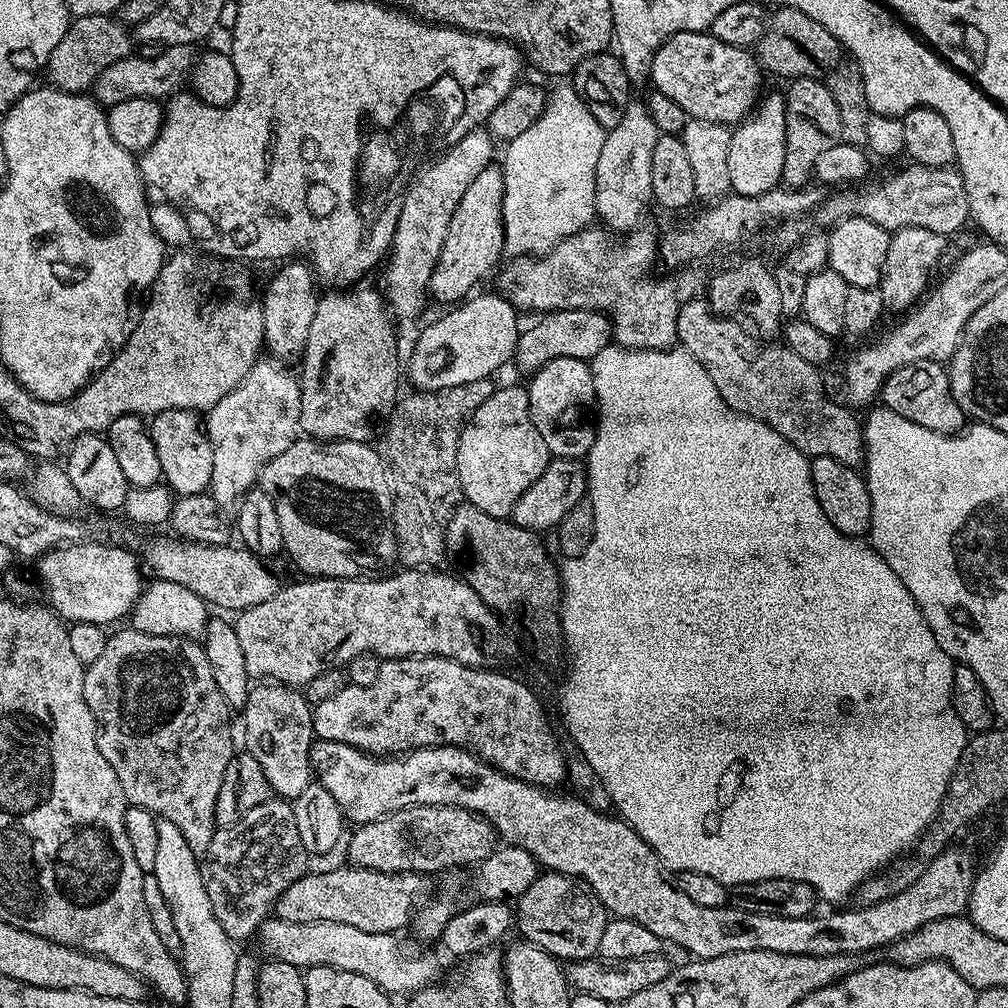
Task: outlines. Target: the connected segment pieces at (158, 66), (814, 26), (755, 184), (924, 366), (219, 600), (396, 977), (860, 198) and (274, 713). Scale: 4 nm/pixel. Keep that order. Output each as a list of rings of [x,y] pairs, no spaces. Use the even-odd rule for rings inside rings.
[[[190,44],[164,46],[157,57],[145,54],[133,54],[106,66],[98,74],[94,85],[94,99],[101,106],[111,106],[118,102],[127,102],[130,98],[150,98],[163,101],[181,91],[189,79],[194,63],[194,48]]]
[[[777,7],[775,11],[771,13],[768,28],[754,49],[765,73],[785,76],[788,82],[798,78],[824,80],[842,63],[840,43],[830,30],[826,30],[826,26],[822,26],[822,22],[814,22],[810,14],[802,14],[802,10],[797,8]]]
[[[783,95],[768,96],[757,103],[754,111],[743,122],[735,125],[730,138],[730,186],[738,196],[757,196],[781,187],[786,162],[786,100]]]
[[[914,362],[910,366],[902,366],[884,383],[883,403],[902,418],[914,422],[918,426],[926,426],[926,430],[934,430],[938,434],[953,435],[965,427],[966,417],[958,406],[948,381],[948,370],[943,363]]]
[[[177,539],[156,540],[144,552],[142,564],[148,568],[157,580],[178,582],[178,586],[186,586],[186,590],[194,590],[209,605],[217,604],[220,608],[229,608],[232,614],[239,614],[250,606],[258,606],[258,602],[266,602],[266,598],[274,598],[282,587],[279,580],[261,557],[255,556],[243,546],[225,546],[215,548],[209,544],[193,544],[179,542]]]
[[[268,918],[259,927],[259,938],[269,957],[290,962],[290,966],[301,970],[330,966],[362,974],[362,978],[370,978],[370,982],[389,994],[419,992],[439,977],[439,962],[430,953],[415,948],[420,946],[411,939],[399,940],[399,935],[390,932],[370,934],[370,930],[358,930],[358,926],[346,926],[346,922],[286,922]]]
[[[913,163],[907,167],[877,188],[860,186],[855,190],[840,190],[848,192],[840,192],[837,196],[829,195],[818,209],[821,222],[835,226],[849,216],[857,216],[882,226],[889,234],[903,228],[921,228],[934,230],[934,234],[942,234],[946,238],[964,223],[969,223],[966,186],[955,167],[935,168]]]
[[[256,682],[248,689],[248,701],[244,703],[243,747],[262,766],[269,789],[277,797],[293,802],[313,783],[310,746],[314,739],[312,731],[313,705],[303,691],[275,682]]]

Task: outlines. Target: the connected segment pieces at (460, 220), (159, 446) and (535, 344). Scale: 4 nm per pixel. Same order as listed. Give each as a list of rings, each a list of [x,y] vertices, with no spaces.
[[[490,166],[470,182],[470,190],[462,194],[462,202],[458,202],[458,210],[454,210],[454,218],[450,218],[440,260],[434,266],[434,274],[430,274],[431,299],[441,300],[444,306],[463,301],[479,280],[491,274],[492,267],[494,272],[501,263],[500,256],[504,255],[504,169]]]
[[[162,410],[151,417],[150,431],[158,462],[162,465],[163,483],[176,496],[208,492],[214,474],[214,450],[210,450],[206,424],[201,413],[190,410]]]
[[[558,310],[557,312],[546,312],[535,317],[532,325],[521,331],[516,343],[515,363],[520,363],[520,368],[525,374],[537,372],[546,362],[554,358],[578,358],[579,360],[592,361],[603,348],[609,347],[614,340],[614,329],[611,319],[605,313],[594,310]]]

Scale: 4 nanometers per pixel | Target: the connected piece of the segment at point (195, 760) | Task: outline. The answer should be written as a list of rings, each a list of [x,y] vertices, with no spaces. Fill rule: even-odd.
[[[125,627],[125,632],[112,632],[106,650],[84,673],[86,706],[96,719],[96,745],[114,766],[120,776],[125,797],[145,805],[164,804],[163,815],[215,817],[218,790],[226,766],[234,759],[232,724],[228,721],[230,709],[222,698],[222,690],[214,682],[210,662],[203,647],[195,639],[183,636],[155,636],[142,634],[135,628]]]

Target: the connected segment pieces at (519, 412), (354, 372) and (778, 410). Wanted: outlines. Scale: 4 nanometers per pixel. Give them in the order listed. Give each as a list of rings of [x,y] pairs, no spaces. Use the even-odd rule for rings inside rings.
[[[512,384],[509,388],[497,387],[474,410],[474,414],[468,419],[468,423],[460,429],[460,441],[458,442],[458,454],[456,455],[456,477],[460,480],[460,490],[463,499],[473,504],[478,510],[486,510],[494,518],[511,517],[514,506],[538,478],[542,478],[542,470],[546,470],[550,459],[550,453],[546,442],[542,442],[542,434],[534,426],[530,418],[530,398],[527,387]]]
[[[368,282],[325,292],[328,293],[317,299],[314,322],[310,322],[310,334],[306,334],[306,346],[299,361],[300,432],[321,442],[349,440],[366,444],[373,439],[371,436],[375,432],[377,435],[378,426],[391,416],[402,392],[402,356],[400,360],[396,353],[396,332],[392,329],[394,320],[383,295],[377,289],[375,292]]]
[[[700,298],[681,307],[676,319],[676,338],[679,347],[710,374],[710,382],[718,386],[718,394],[733,410],[766,422],[806,457],[829,456],[856,468],[864,460],[861,417],[856,417],[859,415],[851,407],[835,404],[828,397],[817,365],[798,358],[783,343],[765,342],[743,326],[739,319],[713,312],[707,299]]]

